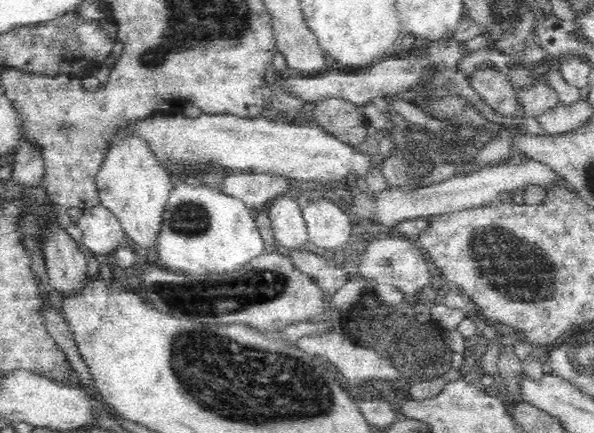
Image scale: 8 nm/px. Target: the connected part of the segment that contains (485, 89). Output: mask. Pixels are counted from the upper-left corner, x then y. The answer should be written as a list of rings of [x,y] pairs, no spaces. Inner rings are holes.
[[[487,65],[473,75],[467,75],[468,87],[471,87],[483,103],[489,105],[499,115],[512,116],[516,110],[517,93],[508,82],[507,74],[501,69]]]

